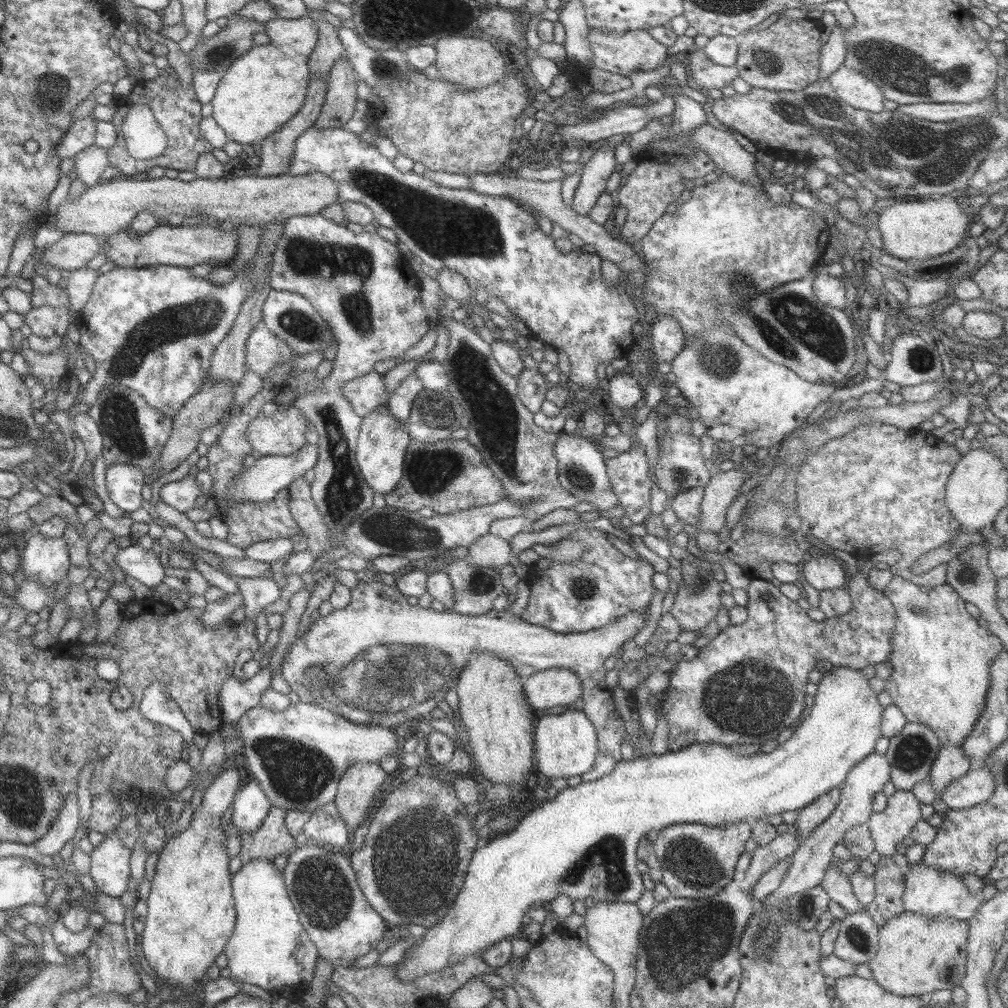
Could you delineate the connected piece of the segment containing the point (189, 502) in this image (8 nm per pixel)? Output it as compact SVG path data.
M186 475L176 482L167 482L159 490L159 501L171 509L184 514L195 506L195 500L202 495L192 476Z

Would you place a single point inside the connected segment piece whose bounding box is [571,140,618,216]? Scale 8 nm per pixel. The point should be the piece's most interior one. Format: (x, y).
(594, 172)

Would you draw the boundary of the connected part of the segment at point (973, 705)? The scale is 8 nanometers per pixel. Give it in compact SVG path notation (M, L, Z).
M892 575L881 591L891 601L895 613L891 650L885 658L885 662L891 666L891 673L883 680L883 691L891 697L891 704L899 709L906 722L930 728L940 746L961 744L983 710L990 664L1002 651L999 640L986 628L977 625L976 620L965 610L964 600L948 584L919 586Z

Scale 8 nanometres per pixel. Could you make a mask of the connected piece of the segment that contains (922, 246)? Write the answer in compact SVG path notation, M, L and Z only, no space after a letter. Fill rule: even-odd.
M948 194L927 198L923 201L895 201L887 206L885 210L879 212L875 229L880 236L882 242L881 250L885 256L889 255L899 260L923 260L949 252L961 244L963 238L968 235L968 228L971 223L972 219L962 210L959 197Z

